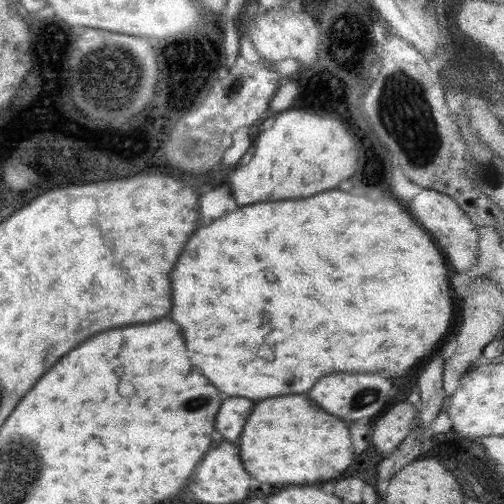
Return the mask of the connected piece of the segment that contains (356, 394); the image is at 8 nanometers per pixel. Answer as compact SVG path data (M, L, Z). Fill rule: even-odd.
M330 374L318 380L318 384L308 392L308 396L322 406L328 414L334 414L342 420L361 420L363 418L371 419L376 416L382 406L384 398L388 402L388 394L394 384L378 374Z

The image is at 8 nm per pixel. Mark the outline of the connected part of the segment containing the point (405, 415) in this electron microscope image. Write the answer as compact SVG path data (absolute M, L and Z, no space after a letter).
M401 402L392 406L382 415L374 428L371 428L369 440L378 452L392 452L413 431L417 409L412 403Z

